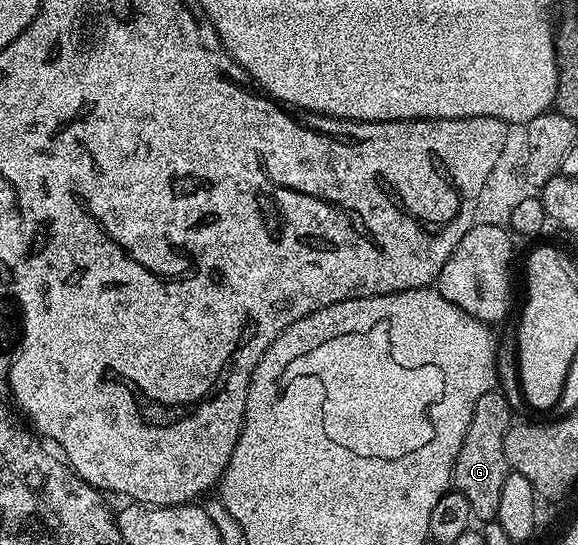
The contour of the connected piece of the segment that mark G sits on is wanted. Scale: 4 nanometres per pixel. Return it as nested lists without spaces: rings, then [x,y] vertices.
[[[498,389],[485,392],[485,396],[477,400],[477,408],[473,408],[473,420],[469,420],[461,452],[457,452],[453,486],[463,493],[465,500],[469,500],[471,513],[480,523],[492,521],[497,504],[501,504],[501,487],[505,485],[505,476],[509,473],[505,460],[505,432],[509,432],[513,425],[511,414],[513,407],[502,392]]]

